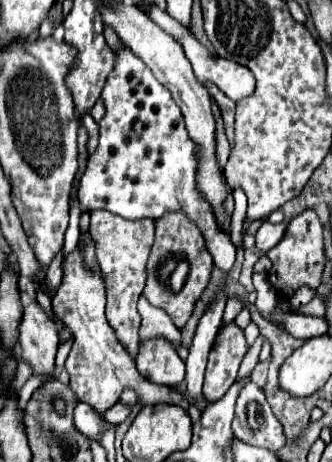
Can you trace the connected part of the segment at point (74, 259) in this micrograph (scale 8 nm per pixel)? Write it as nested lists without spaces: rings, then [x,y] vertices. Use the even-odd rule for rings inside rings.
[[[78,249],[66,257],[64,265],[64,279],[60,289],[56,291],[52,299],[52,309],[60,321],[72,331],[74,345],[66,359],[66,371],[70,373],[70,387],[76,393],[76,397],[92,407],[96,407],[100,413],[104,413],[110,405],[114,405],[122,391],[126,387],[132,387],[140,399],[140,403],[176,403],[184,409],[190,407],[186,397],[180,393],[180,389],[164,389],[164,385],[152,385],[152,381],[144,381],[140,377],[132,355],[124,345],[120,345],[116,333],[108,325],[108,319],[104,315],[106,307],[106,291],[104,281],[98,273],[86,271],[82,265],[82,255]]]

